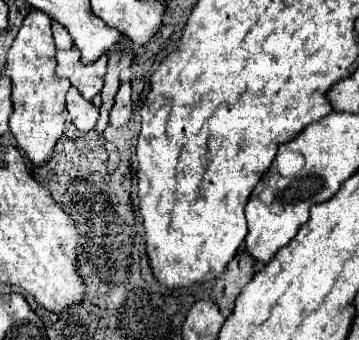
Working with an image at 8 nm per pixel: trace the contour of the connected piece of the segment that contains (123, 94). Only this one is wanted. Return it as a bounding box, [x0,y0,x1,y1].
[110,81,132,127]

